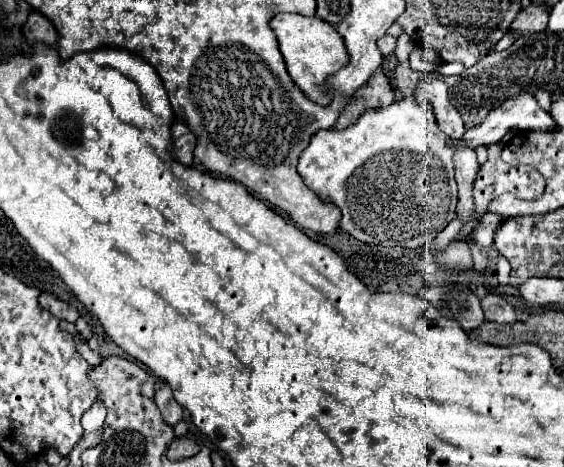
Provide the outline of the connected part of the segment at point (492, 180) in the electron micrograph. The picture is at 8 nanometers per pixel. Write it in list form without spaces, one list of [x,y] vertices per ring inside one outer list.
[[[503,144],[487,146],[487,164],[481,168],[473,188],[475,206],[477,206],[475,222],[479,222],[487,214],[489,202],[503,192],[511,192],[525,200],[543,194],[543,186],[545,186],[543,176],[529,166],[520,165],[518,169],[507,166],[501,159],[501,150]]]

